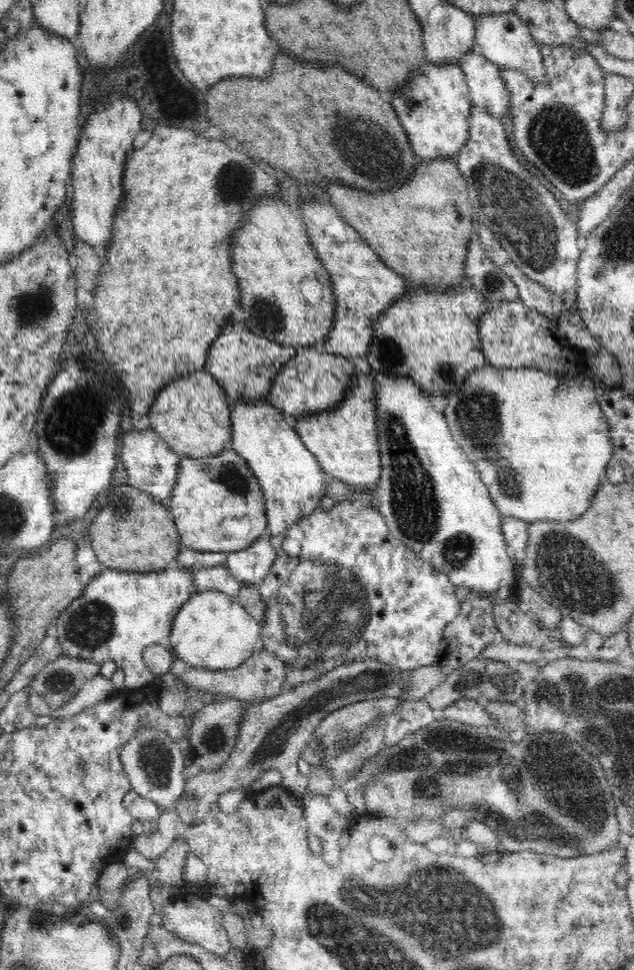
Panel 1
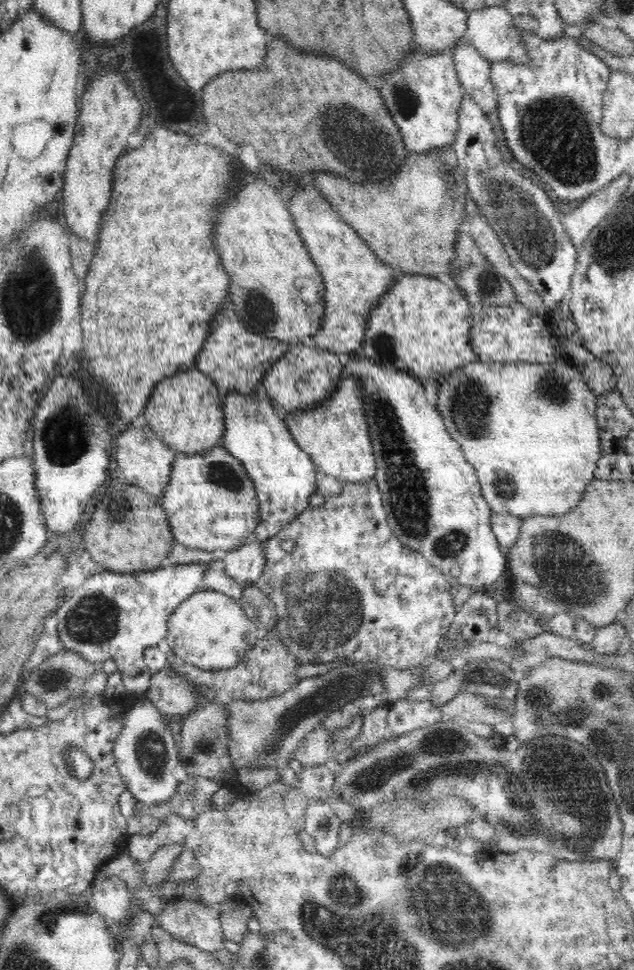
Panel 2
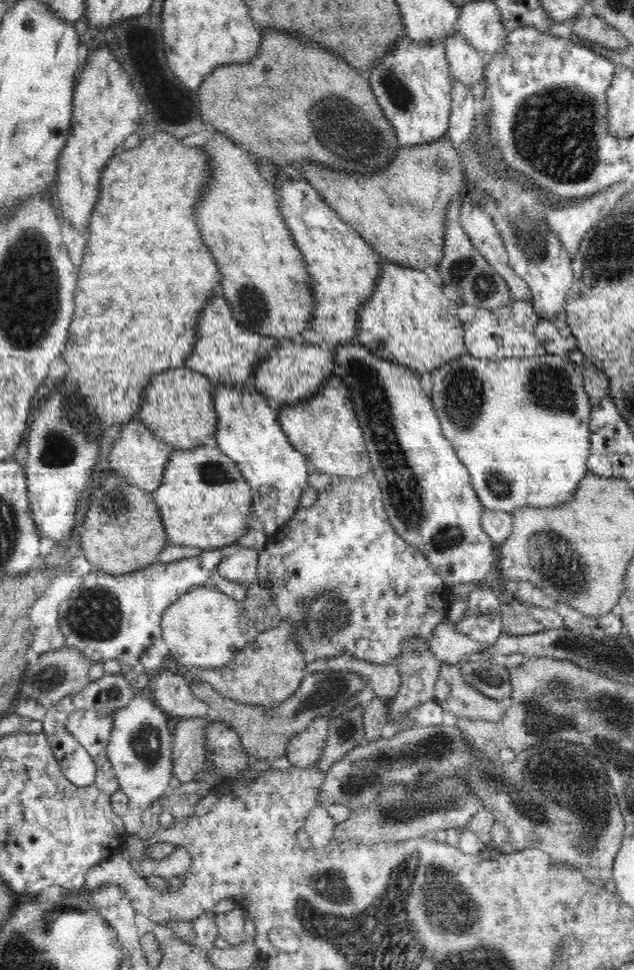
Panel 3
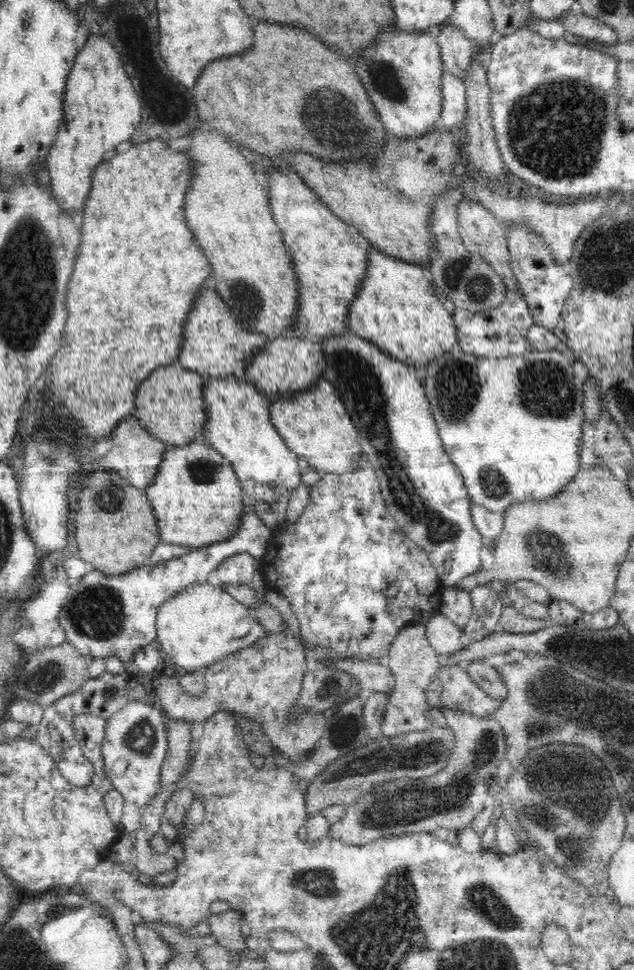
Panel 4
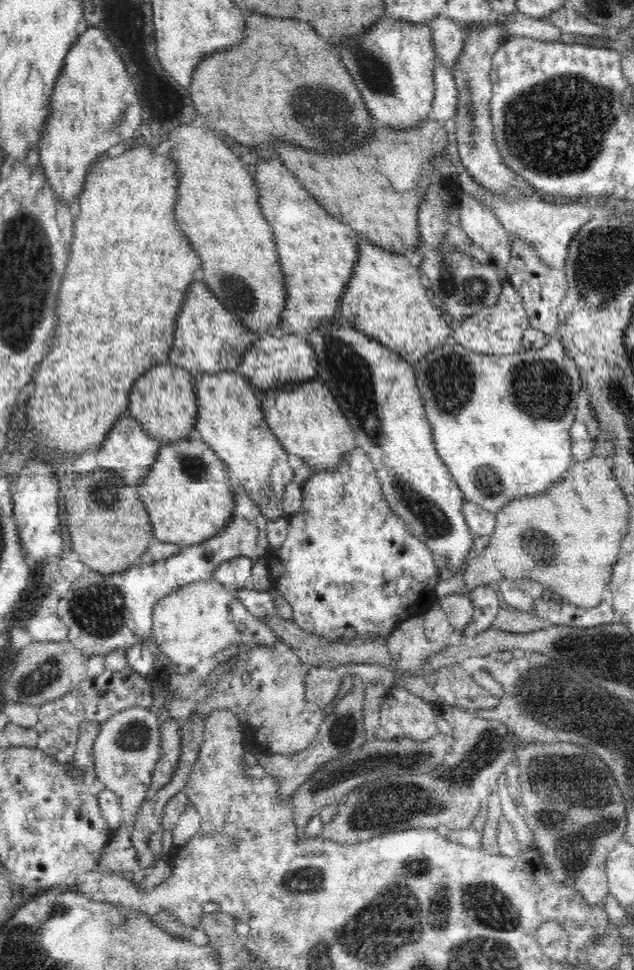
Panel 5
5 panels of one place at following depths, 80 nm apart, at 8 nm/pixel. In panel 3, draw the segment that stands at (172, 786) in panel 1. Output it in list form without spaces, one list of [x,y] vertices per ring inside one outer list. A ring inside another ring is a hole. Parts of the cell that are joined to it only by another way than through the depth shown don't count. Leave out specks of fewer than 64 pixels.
[[[137,695],[128,706],[113,714],[114,726],[108,741],[108,761],[128,797],[128,808],[121,817],[129,834],[136,834],[143,827],[143,813],[149,806],[164,797],[170,784],[172,770],[172,744],[174,737],[169,730],[170,718],[159,709],[151,696]]]

